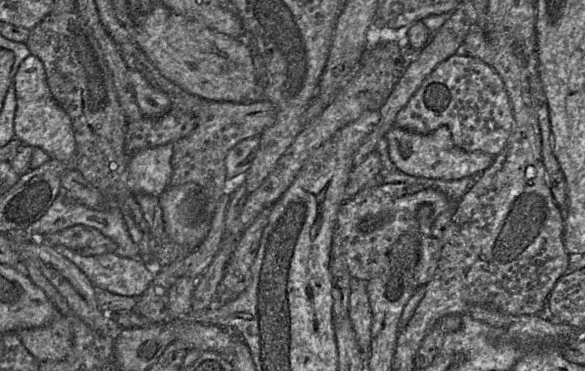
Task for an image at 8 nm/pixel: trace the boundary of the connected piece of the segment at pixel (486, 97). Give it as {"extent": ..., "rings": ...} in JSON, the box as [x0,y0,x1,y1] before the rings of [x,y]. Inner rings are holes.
{"extent":[395,52,514,156],"rings":[[[459,52],[441,62],[426,77],[398,112],[395,125],[420,134],[447,126],[458,147],[497,156],[511,136],[514,116],[500,75],[479,58]]]}

